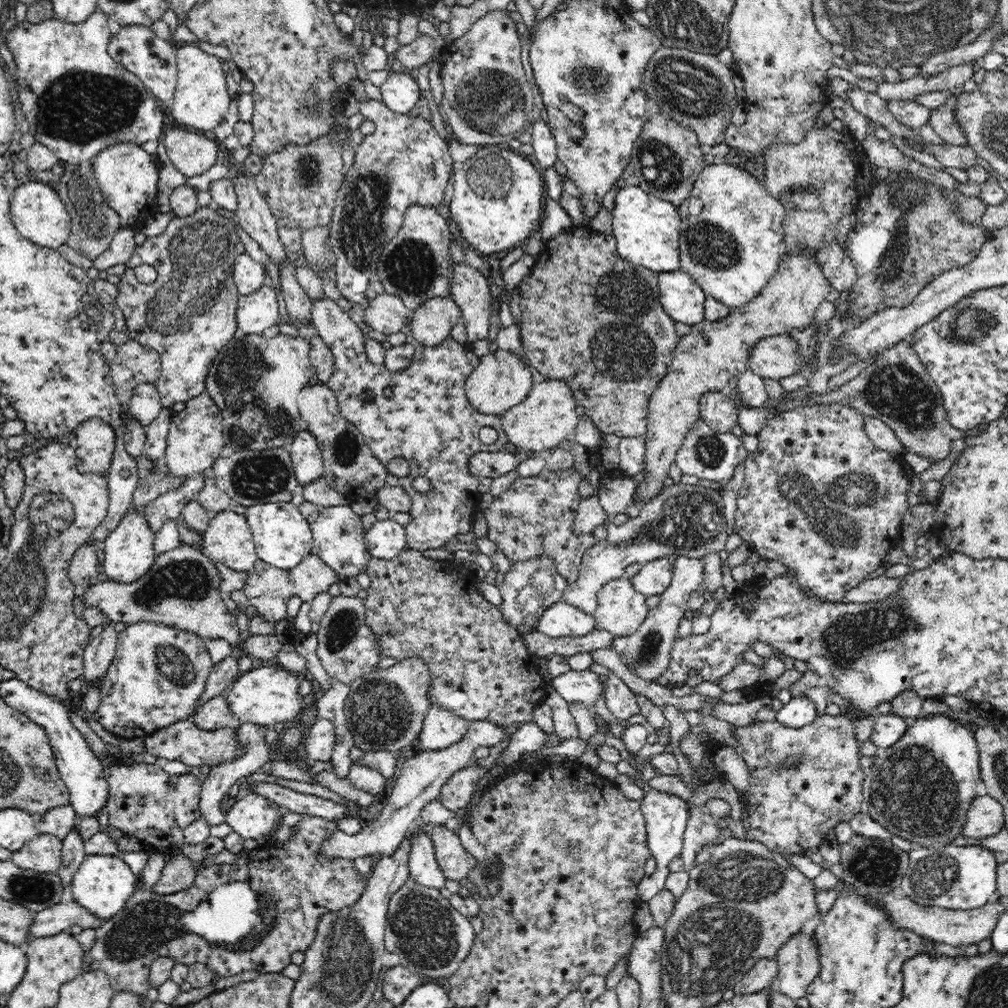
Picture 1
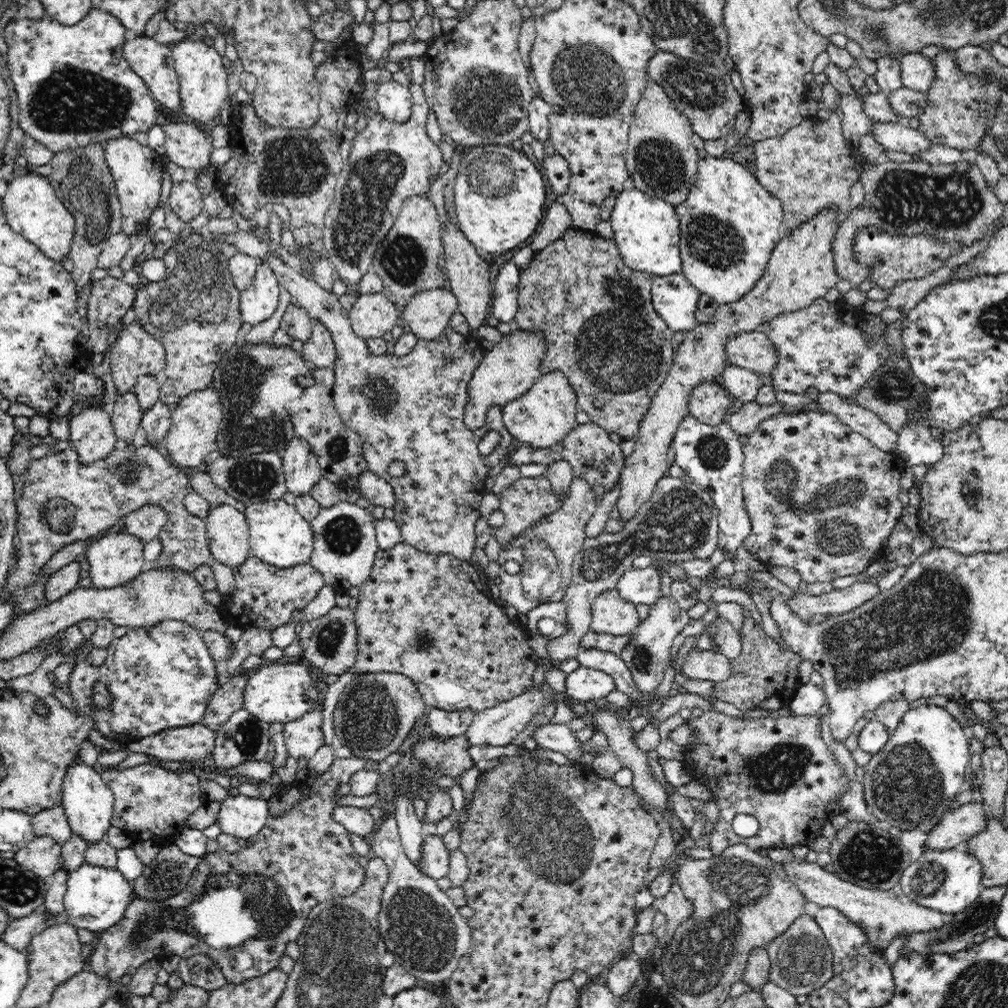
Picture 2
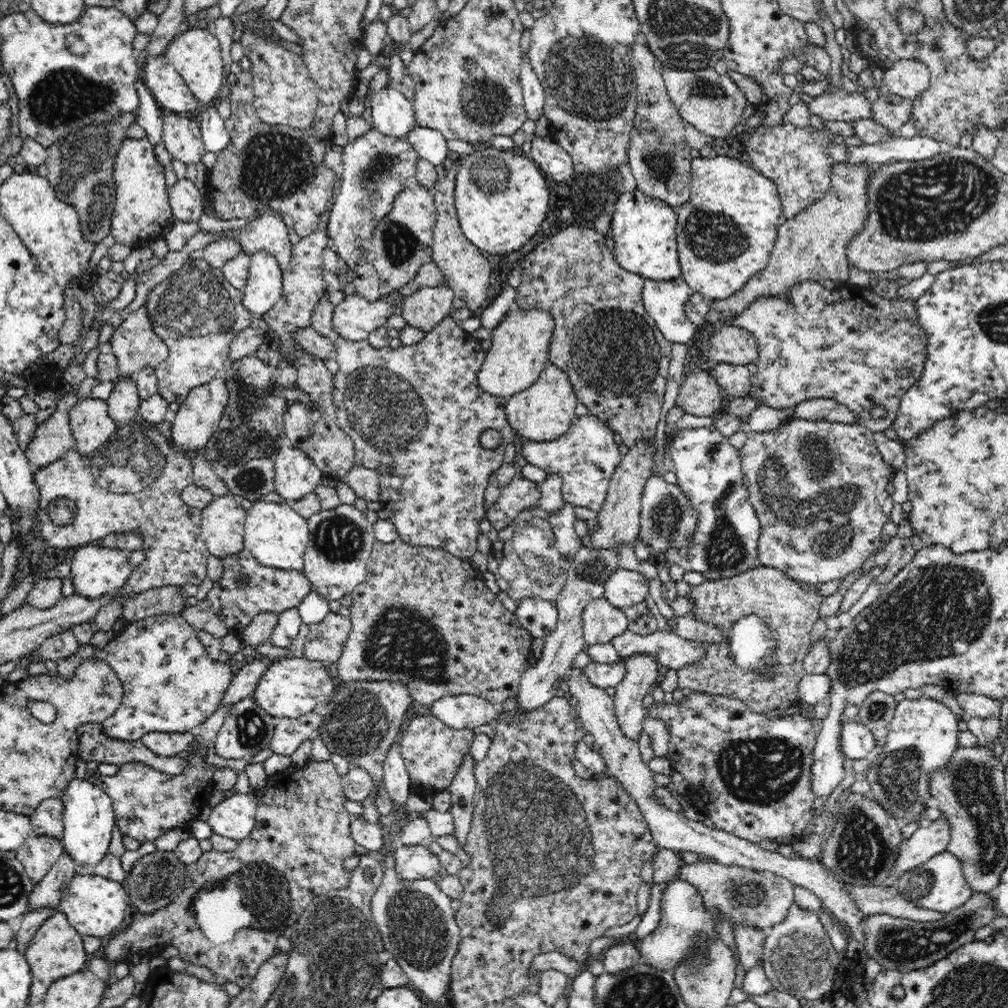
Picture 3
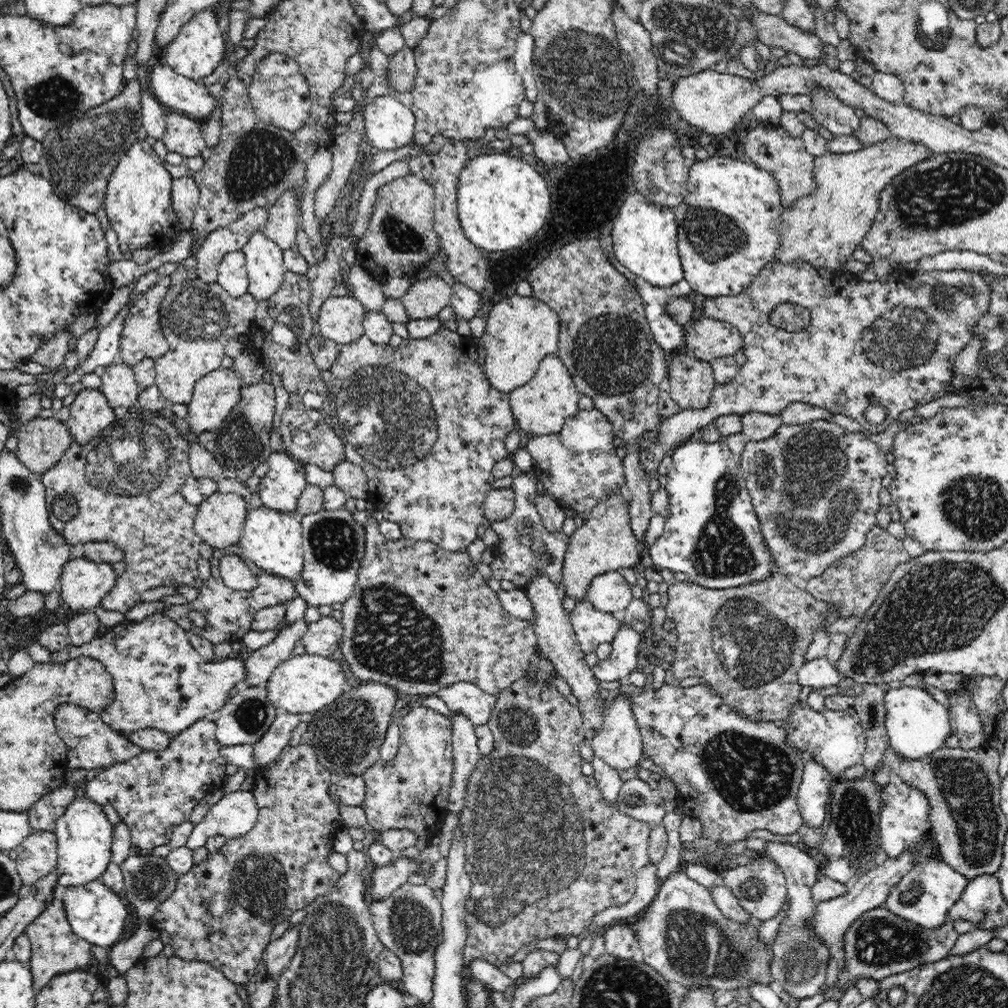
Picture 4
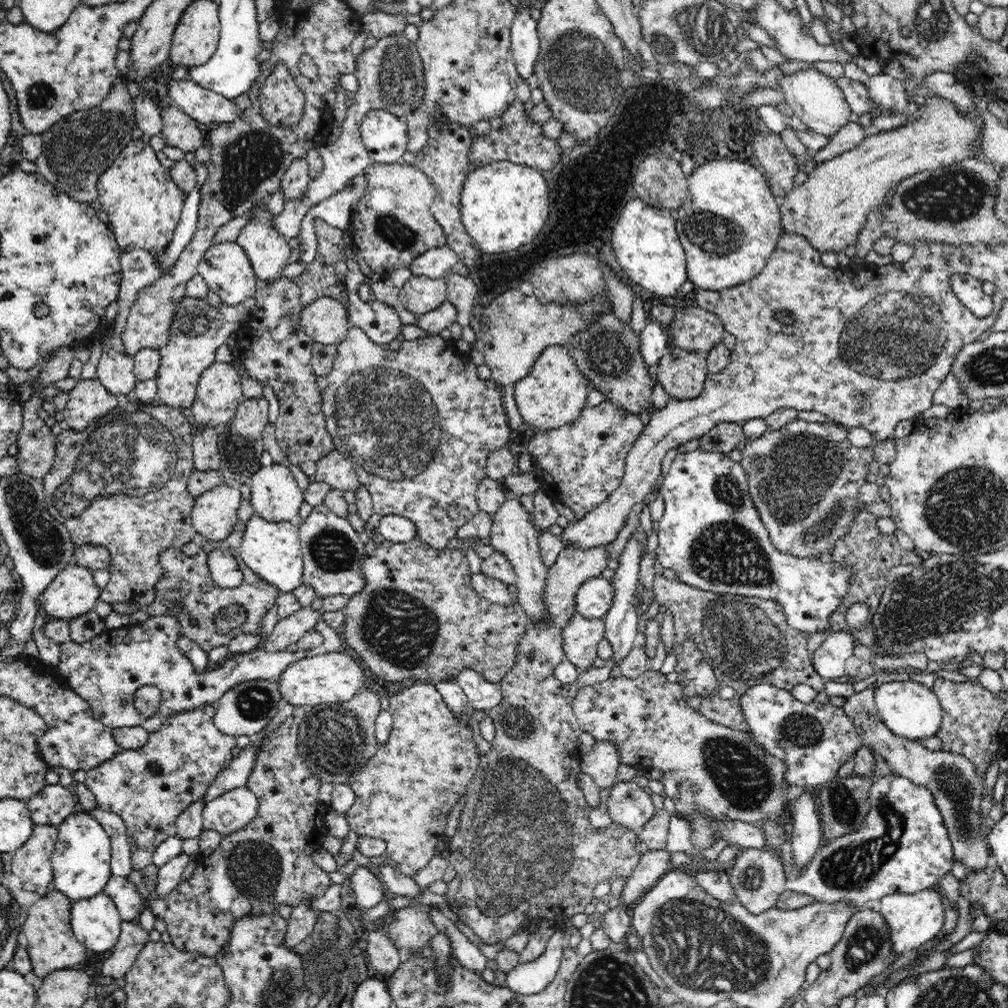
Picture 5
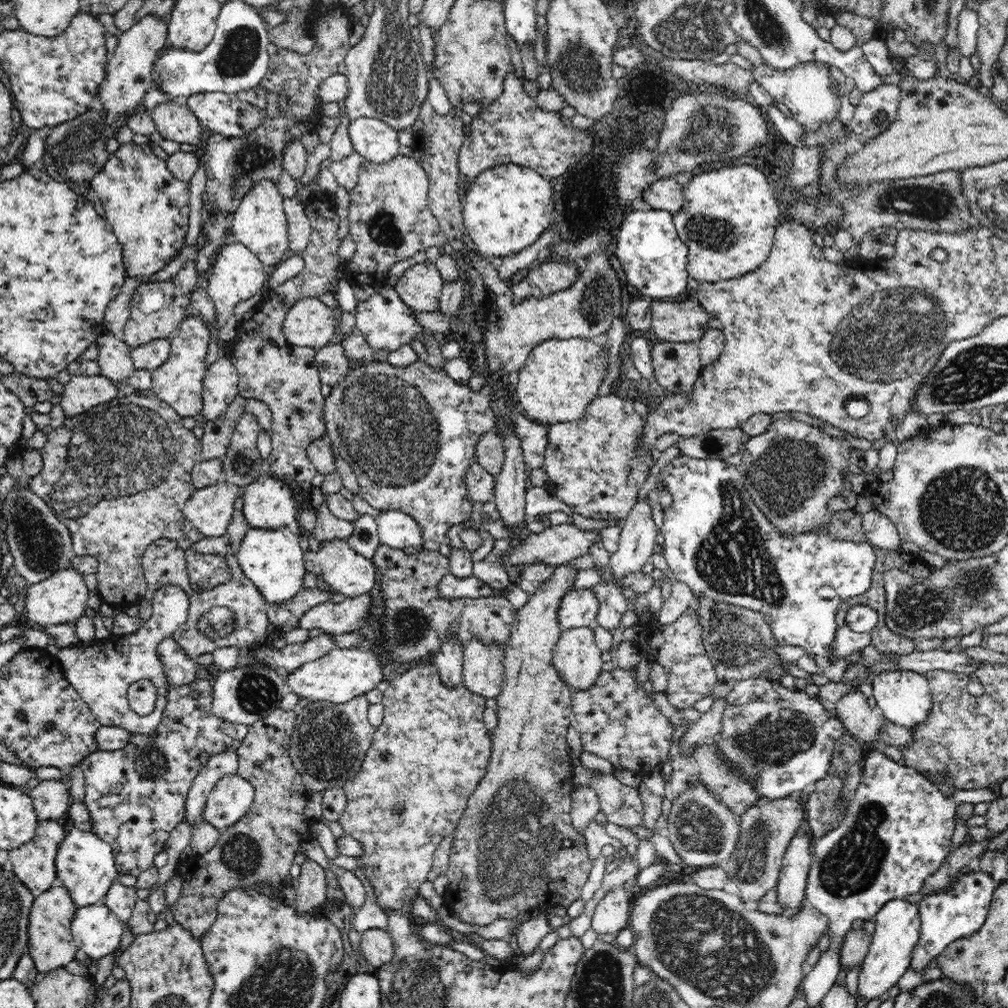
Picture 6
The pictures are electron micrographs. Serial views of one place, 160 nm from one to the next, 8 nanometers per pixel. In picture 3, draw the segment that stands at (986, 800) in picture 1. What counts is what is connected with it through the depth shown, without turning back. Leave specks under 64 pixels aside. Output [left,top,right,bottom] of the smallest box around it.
[893,816,951,877]

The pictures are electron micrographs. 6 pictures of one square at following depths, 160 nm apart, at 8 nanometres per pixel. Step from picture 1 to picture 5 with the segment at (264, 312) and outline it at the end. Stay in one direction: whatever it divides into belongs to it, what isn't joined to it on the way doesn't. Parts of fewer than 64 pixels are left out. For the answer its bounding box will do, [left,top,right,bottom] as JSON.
[236,204,292,284]

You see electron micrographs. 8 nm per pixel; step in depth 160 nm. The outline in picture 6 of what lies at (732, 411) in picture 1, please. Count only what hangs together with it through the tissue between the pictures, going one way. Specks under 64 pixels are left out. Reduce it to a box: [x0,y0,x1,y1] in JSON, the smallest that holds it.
[651,341,703,393]

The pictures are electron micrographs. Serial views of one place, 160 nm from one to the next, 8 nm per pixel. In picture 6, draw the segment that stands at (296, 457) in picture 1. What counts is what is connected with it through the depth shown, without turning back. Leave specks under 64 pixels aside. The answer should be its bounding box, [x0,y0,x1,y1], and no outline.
[243,473,299,530]

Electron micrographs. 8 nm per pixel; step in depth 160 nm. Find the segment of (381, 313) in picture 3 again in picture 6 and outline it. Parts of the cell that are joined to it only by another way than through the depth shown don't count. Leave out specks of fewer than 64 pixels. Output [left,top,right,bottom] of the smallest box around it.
[281,298,339,348]

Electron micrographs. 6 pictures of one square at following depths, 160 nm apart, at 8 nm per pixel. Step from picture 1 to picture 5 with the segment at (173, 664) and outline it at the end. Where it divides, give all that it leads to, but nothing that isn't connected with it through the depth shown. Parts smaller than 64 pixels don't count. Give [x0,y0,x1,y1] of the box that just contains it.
[57,608,315,734]

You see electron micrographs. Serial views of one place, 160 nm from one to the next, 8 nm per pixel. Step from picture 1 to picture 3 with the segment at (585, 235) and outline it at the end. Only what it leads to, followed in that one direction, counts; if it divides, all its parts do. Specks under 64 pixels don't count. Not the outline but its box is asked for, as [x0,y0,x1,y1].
[515,225,671,447]

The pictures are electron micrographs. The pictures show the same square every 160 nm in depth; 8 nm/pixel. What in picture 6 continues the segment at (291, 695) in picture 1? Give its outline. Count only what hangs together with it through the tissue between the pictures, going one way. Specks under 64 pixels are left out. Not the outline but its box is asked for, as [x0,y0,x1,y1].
[285,647,382,704]

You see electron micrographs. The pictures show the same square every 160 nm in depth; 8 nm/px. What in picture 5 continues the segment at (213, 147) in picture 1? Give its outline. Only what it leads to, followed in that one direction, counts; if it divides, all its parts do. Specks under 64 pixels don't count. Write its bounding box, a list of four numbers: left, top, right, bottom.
[161,106,206,152]

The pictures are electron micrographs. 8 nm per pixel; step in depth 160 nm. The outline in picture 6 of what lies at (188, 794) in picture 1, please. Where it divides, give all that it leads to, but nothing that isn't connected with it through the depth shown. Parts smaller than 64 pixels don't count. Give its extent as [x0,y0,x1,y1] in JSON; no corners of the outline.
[79,679,237,877]

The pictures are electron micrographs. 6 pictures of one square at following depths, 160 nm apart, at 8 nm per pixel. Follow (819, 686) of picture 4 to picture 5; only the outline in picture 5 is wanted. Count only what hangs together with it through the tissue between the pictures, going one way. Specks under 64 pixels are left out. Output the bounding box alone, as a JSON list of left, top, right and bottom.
[812,631,854,680]

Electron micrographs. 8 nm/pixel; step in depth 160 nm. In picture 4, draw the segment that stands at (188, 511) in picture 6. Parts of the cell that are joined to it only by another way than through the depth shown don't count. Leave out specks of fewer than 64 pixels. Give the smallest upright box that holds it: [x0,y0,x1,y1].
[193,490,249,550]

